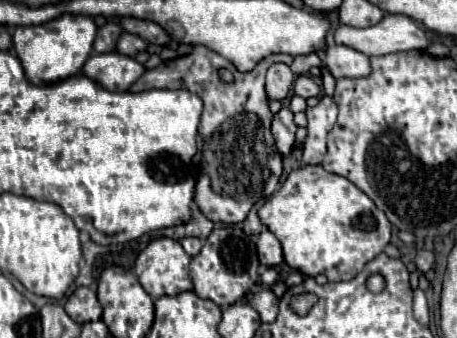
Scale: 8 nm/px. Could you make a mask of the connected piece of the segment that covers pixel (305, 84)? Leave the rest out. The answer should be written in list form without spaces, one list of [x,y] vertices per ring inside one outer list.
[[[299,76],[299,78],[295,80],[293,90],[295,90],[295,94],[297,94],[297,96],[309,98],[309,96],[319,96],[321,86],[319,86],[311,76]]]

